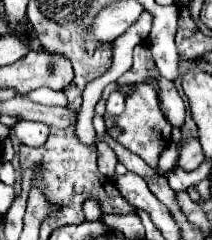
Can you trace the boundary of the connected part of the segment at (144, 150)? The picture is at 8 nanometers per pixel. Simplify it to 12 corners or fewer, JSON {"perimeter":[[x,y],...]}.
{"perimeter":[[138,84],[107,132],[157,170],[173,126],[151,86]]}

